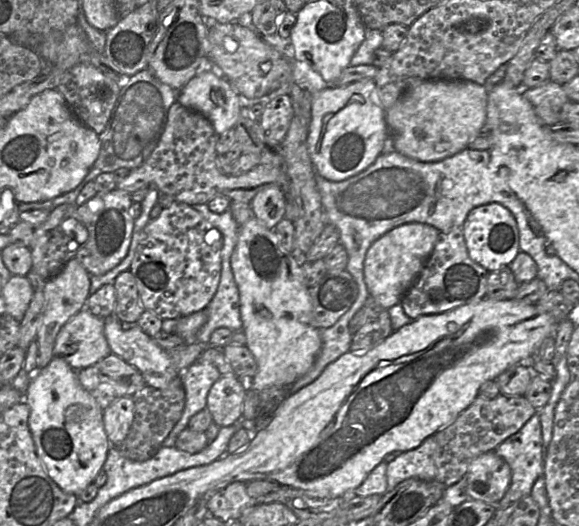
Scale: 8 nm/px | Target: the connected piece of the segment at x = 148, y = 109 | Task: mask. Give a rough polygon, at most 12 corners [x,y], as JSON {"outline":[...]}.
{"outline":[[148,69],[120,90],[99,155],[74,190],[19,203],[74,204],[99,174],[139,167],[157,146],[178,91]]}

